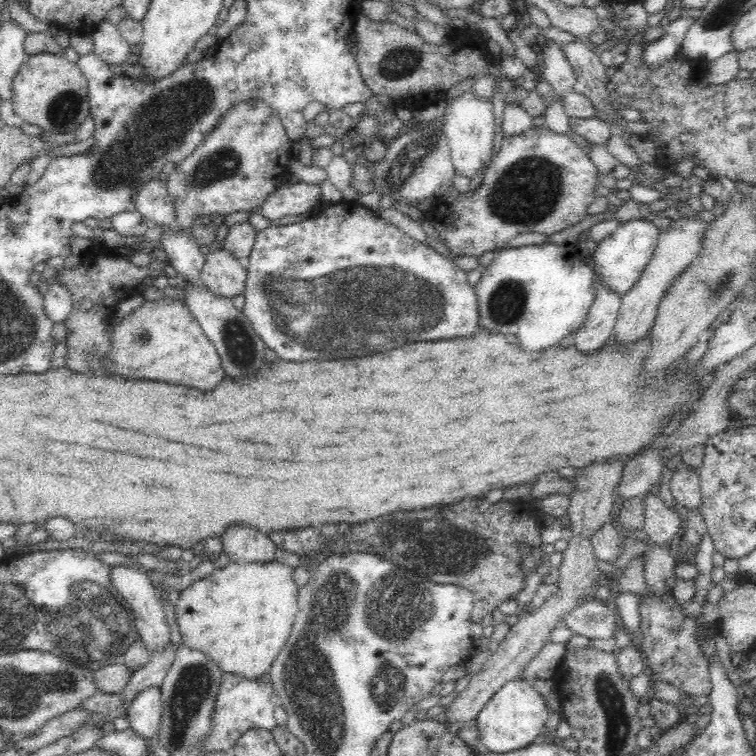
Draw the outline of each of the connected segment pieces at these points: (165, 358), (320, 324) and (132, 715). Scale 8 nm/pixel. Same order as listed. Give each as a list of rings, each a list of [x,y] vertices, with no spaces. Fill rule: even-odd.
[[[166,296],[145,301],[112,328],[112,346],[102,356],[102,363],[110,372],[124,378],[162,380],[198,390],[212,390],[222,382],[224,370],[214,346],[200,328],[183,301]]]
[[[298,181],[274,189],[273,192],[261,204],[260,214],[268,219],[270,226],[265,230],[258,230],[254,238],[254,246],[250,250],[250,255],[243,261],[247,272],[244,290],[244,315],[250,320],[258,336],[265,342],[265,345],[278,354],[280,360],[286,362],[302,362],[302,360],[340,360],[340,358],[356,358],[356,356],[368,356],[374,352],[384,352],[392,350],[398,346],[404,346],[408,342],[420,342],[420,340],[442,340],[442,338],[456,338],[456,336],[470,336],[478,330],[478,318],[480,312],[475,287],[468,284],[466,271],[459,269],[456,263],[450,258],[441,256],[429,245],[425,246],[410,238],[408,234],[398,229],[396,225],[384,222],[377,216],[376,212],[368,210],[357,202],[344,201],[344,206],[348,206],[348,216],[324,216],[324,212],[318,209],[326,201],[325,195],[321,192],[318,184],[306,184]],[[306,214],[302,222],[292,222],[292,224],[282,224],[277,226],[272,221],[277,221],[286,216]]]
[[[159,687],[146,688],[129,704],[126,719],[130,722],[129,730],[145,739],[157,736],[162,720],[163,704]]]

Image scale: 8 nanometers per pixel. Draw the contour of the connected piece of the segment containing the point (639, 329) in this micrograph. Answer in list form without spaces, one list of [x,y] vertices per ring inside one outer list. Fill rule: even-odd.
[[[690,216],[690,218],[687,217],[684,220],[682,218],[674,220],[669,228],[661,231],[654,255],[652,255],[650,262],[645,266],[642,276],[626,294],[621,296],[618,322],[616,322],[614,327],[614,338],[618,342],[630,344],[630,342],[636,342],[638,338],[648,334],[650,326],[654,324],[656,308],[658,308],[662,296],[672,286],[674,278],[678,278],[678,274],[682,274],[682,270],[686,270],[700,255],[702,240],[708,226],[709,224],[704,222],[702,218]]]

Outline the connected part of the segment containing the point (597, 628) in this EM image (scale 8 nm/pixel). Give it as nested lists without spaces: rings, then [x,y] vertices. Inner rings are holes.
[[[589,599],[568,612],[562,624],[576,635],[601,639],[613,638],[615,628],[620,627],[620,620],[611,603]]]

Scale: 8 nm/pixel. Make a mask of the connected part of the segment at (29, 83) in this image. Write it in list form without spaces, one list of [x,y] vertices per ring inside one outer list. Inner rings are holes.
[[[64,54],[29,55],[13,78],[12,90],[11,103],[16,116],[50,133],[74,132],[90,114],[87,78],[77,63],[68,61]]]

